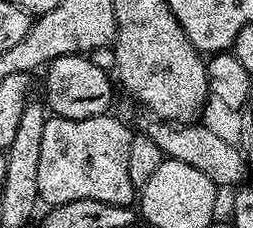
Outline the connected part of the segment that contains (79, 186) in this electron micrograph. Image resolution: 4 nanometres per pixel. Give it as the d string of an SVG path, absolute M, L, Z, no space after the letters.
M107 113L105 115L93 115L87 119L65 119L59 115L47 118L46 124L44 125L44 135L41 138L39 159L39 200L43 204L50 203L49 206L51 208L56 208L77 205L83 199L87 199L88 201L96 201L97 203L111 203L113 207L129 207L135 202L136 188L132 185L132 177L128 175L128 151L130 149L132 131L129 131L120 120L113 119L112 116L113 114Z

